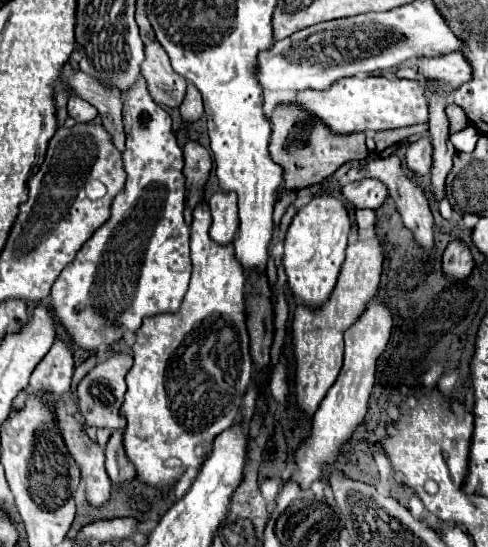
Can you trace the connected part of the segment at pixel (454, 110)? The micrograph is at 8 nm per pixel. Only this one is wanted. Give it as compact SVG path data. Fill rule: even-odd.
M448 104L446 116L448 116L448 122L450 122L450 134L460 132L464 128L464 110L458 104Z

